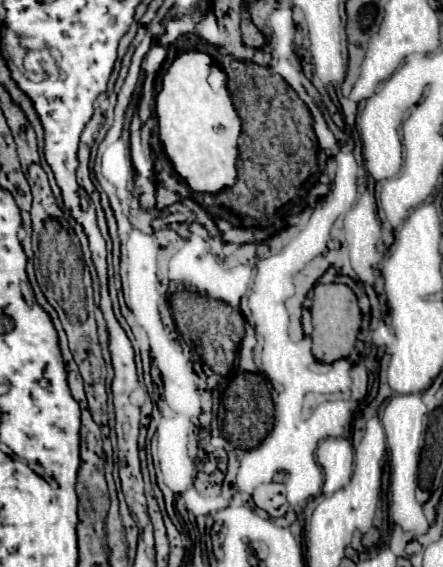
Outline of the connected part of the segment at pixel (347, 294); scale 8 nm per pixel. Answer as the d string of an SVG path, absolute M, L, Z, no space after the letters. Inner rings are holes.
M316 284L312 296L312 354L320 362L334 362L346 358L354 344L360 330L360 316L358 314L358 300L354 292L346 284ZM350 318L350 320L348 320Z

